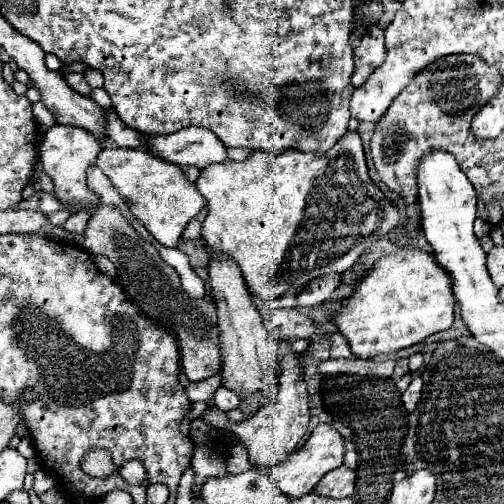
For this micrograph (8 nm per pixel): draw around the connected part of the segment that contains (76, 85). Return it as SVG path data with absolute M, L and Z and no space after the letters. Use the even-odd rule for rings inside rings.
M70 72L70 74L64 74L64 80L68 82L68 86L72 88L72 90L76 90L76 92L80 92L80 94L84 94L84 96L88 96L90 94L90 86L88 86L88 82L86 82L86 78L84 78L84 74L80 74L80 72Z

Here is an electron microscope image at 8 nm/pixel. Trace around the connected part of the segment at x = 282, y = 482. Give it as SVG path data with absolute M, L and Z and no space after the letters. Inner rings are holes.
M318 424L314 428L314 432L310 434L310 438L306 440L306 444L298 452L294 452L286 460L284 468L278 468L276 476L272 476L272 478L276 480L280 492L284 492L286 496L292 496L292 498L300 498L300 496L312 492L312 488L318 484L320 476L342 466L344 448L346 448L346 442L338 430L334 430L330 424Z

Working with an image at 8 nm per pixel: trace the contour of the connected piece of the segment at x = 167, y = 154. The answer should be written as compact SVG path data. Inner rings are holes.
M188 126L184 130L178 130L174 134L166 134L166 136L146 136L146 140L150 144L152 154L156 154L168 162L180 164L180 166L192 164L198 168L206 168L208 164L226 160L226 146L220 142L220 138L216 138L216 134L212 134L200 126Z

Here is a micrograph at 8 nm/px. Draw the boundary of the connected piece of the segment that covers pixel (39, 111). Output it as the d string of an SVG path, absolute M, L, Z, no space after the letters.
M36 102L36 104L34 104L34 116L36 116L38 126L44 128L44 130L48 130L48 128L52 128L52 126L56 124L52 112L48 112L48 108L44 106L44 102Z

